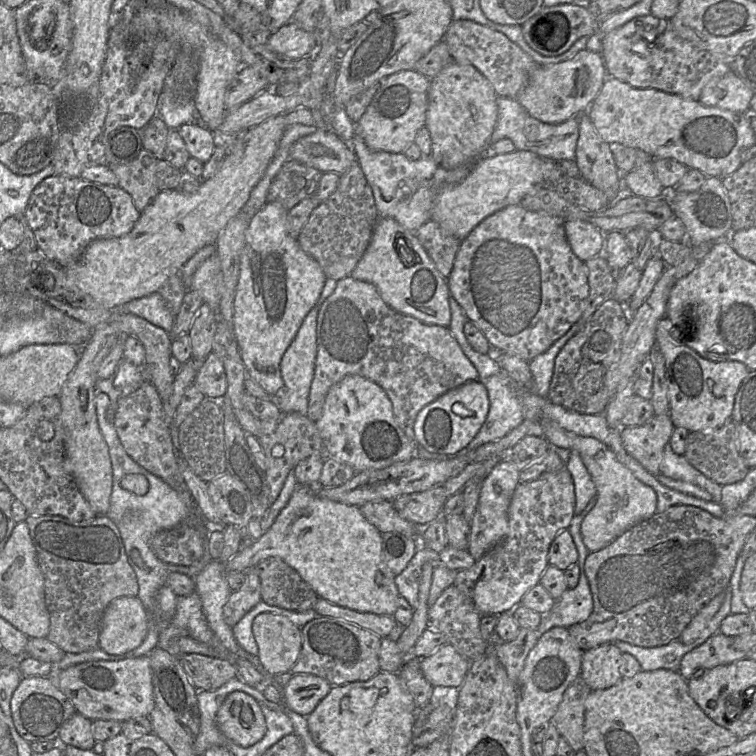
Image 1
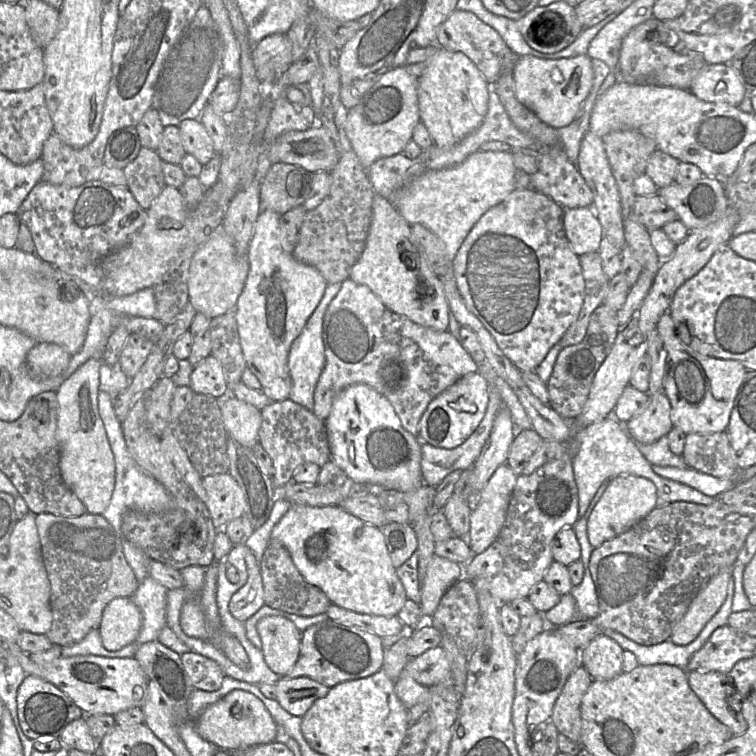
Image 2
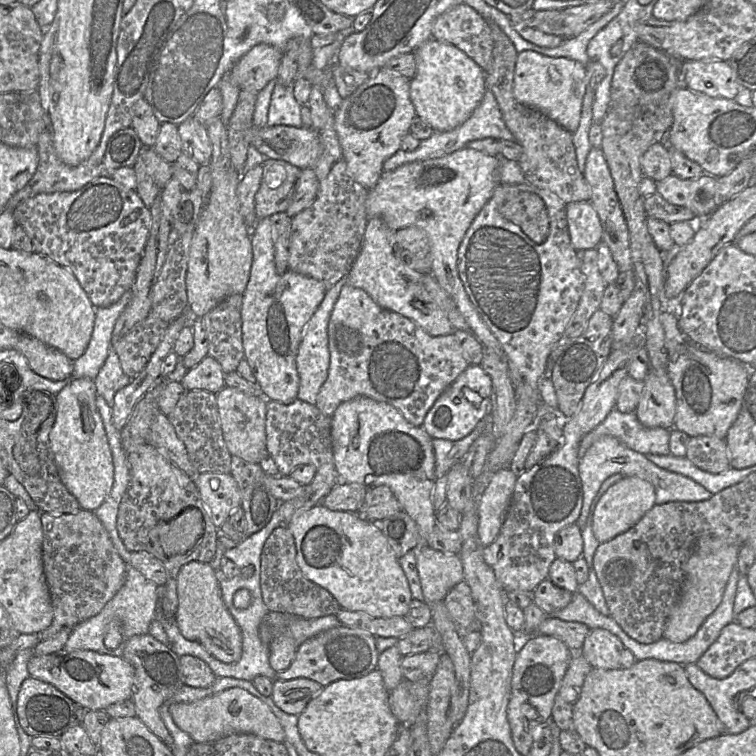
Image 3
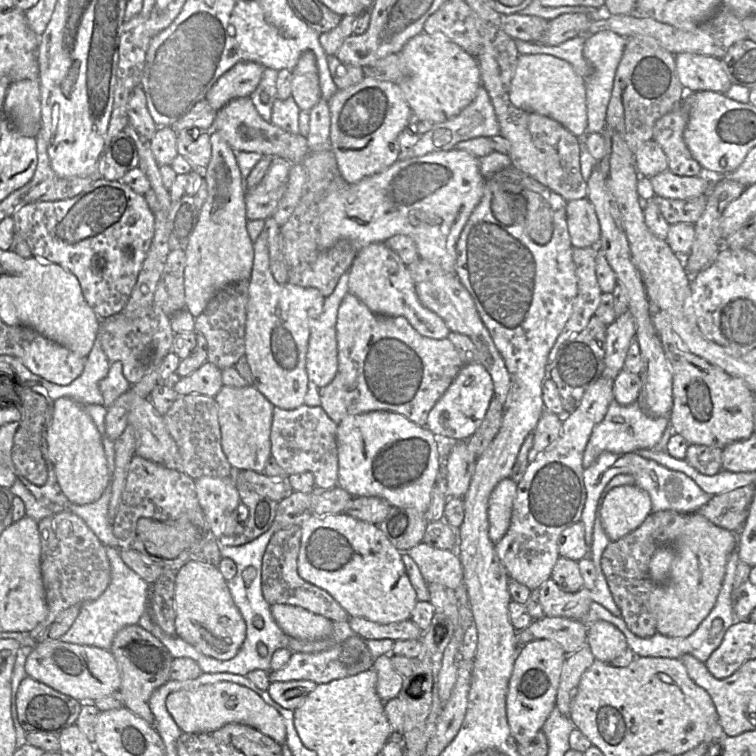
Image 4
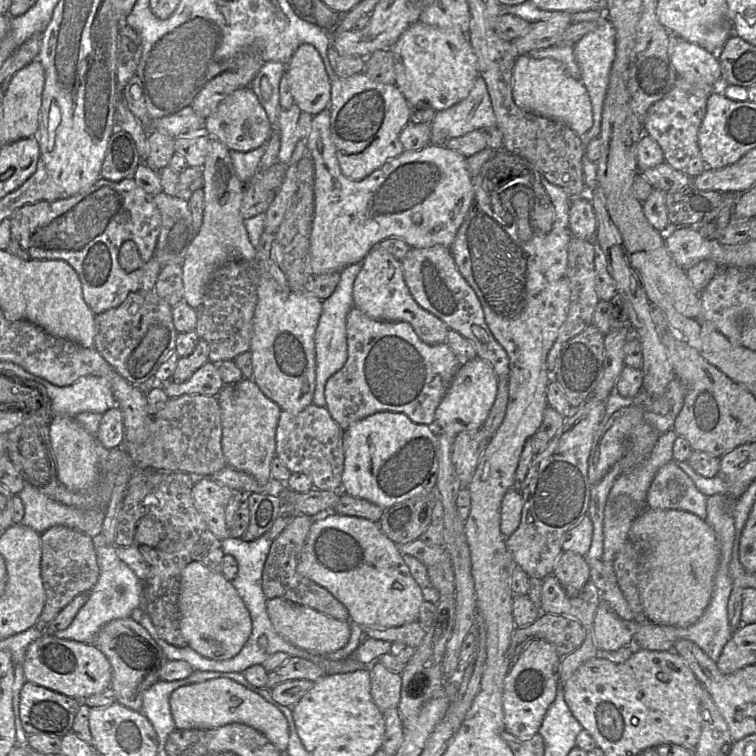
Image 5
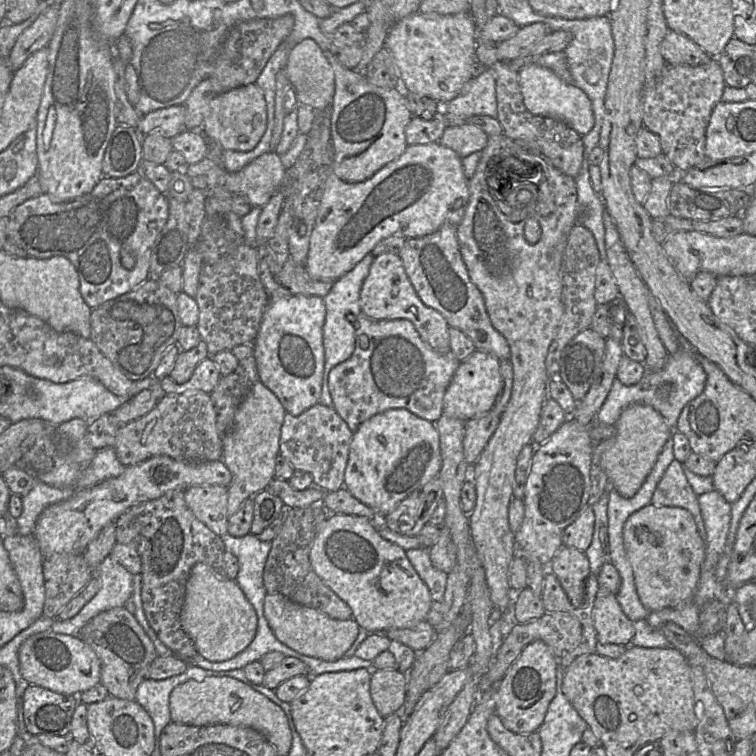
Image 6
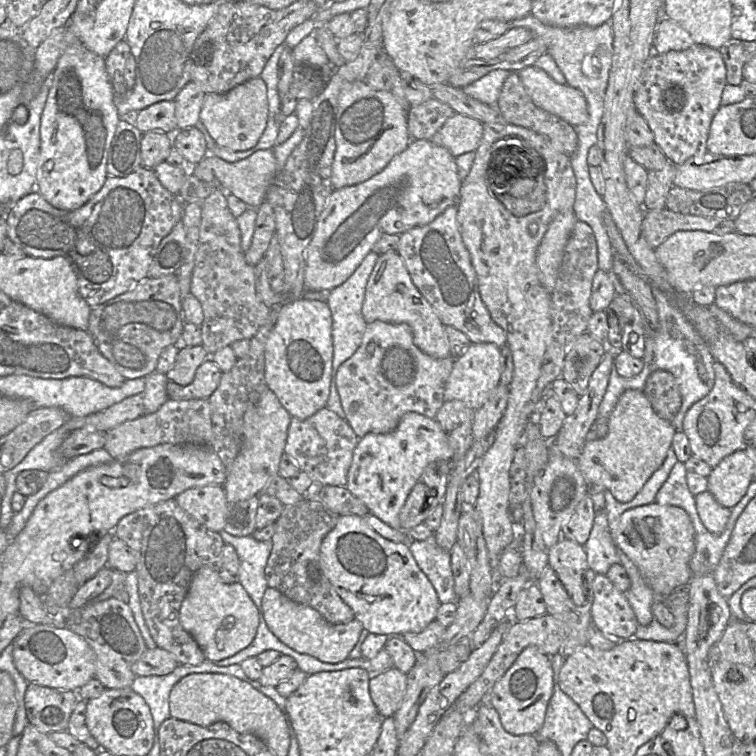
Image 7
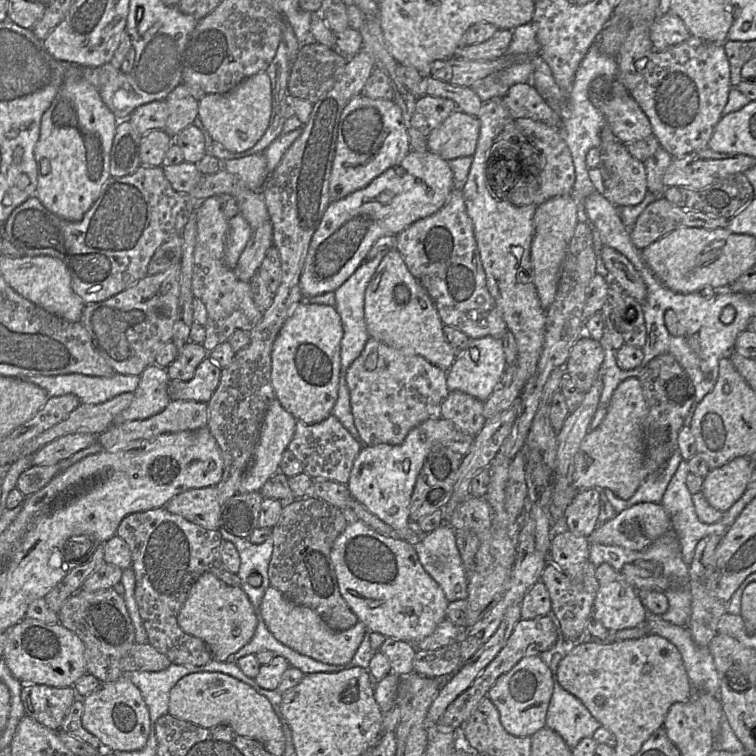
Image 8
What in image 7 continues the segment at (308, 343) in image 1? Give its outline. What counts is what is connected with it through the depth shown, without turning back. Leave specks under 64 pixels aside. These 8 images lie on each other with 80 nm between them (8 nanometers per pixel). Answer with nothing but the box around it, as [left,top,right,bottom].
[325,251,378,419]

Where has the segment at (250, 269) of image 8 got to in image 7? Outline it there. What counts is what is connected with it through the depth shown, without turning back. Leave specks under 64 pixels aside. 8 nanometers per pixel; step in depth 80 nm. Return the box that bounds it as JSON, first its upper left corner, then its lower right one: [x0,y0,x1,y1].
[245,200,276,266]

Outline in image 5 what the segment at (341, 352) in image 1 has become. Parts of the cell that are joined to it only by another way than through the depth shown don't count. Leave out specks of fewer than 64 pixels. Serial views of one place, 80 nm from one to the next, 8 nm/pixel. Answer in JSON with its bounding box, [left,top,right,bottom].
[324,306,461,430]

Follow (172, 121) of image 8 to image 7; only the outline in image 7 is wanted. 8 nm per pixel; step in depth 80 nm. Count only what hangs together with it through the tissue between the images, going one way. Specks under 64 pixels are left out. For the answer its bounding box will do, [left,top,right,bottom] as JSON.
[175,82,205,130]

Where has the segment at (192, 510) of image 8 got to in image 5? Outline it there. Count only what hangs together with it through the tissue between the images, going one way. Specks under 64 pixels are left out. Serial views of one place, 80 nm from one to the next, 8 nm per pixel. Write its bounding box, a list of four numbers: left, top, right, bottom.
[192,477,234,542]

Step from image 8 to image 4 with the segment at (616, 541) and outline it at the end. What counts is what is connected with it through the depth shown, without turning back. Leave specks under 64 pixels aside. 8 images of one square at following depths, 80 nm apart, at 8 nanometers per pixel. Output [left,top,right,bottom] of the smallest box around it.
[650,513,738,637]

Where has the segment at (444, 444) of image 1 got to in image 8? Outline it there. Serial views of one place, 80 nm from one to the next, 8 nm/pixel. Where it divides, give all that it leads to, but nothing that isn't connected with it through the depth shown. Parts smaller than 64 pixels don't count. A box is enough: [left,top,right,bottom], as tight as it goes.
[447,336,507,402]

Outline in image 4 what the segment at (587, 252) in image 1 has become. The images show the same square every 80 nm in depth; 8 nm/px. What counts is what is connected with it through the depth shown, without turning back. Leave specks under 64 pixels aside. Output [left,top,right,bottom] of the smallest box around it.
[566,199,600,247]

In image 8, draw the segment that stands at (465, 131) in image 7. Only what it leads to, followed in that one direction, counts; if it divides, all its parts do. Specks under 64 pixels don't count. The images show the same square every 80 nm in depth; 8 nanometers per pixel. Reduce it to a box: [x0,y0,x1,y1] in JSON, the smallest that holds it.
[426,109,479,161]

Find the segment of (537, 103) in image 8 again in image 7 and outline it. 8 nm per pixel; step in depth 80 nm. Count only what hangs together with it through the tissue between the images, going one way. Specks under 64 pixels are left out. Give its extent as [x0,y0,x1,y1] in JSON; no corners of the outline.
[496,72,578,157]

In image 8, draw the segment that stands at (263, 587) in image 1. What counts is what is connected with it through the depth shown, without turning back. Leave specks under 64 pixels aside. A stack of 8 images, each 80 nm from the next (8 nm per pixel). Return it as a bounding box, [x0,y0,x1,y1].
[268,494,359,631]

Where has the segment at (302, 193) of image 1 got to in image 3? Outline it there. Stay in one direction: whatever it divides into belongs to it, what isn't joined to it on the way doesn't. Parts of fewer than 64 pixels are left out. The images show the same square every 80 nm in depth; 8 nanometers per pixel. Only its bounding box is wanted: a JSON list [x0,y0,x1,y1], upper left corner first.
[255,159,301,219]

